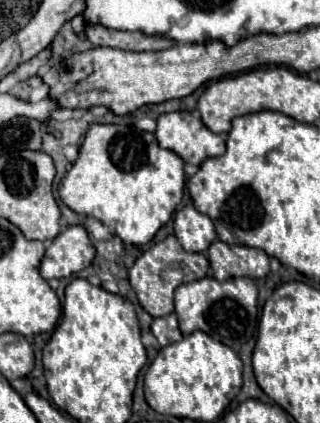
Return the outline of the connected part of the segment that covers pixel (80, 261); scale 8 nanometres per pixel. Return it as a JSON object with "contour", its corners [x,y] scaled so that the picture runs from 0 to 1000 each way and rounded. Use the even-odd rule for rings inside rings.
{"contour":[[[213,534],[150,577],[125,624],[125,648],[138,662],[206,657],[275,634],[288,610],[294,582],[263,534]]]}

